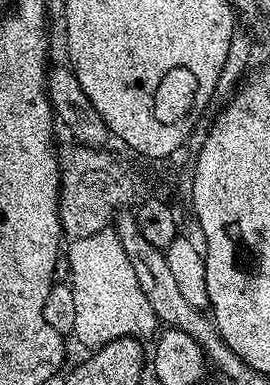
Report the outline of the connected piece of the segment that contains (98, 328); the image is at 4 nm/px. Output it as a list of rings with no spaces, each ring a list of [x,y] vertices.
[[[104,231],[71,241],[68,246],[65,255],[71,268],[69,284],[77,310],[73,336],[81,344],[88,345],[87,349],[94,351],[122,337],[146,339],[157,329],[153,307],[149,307],[149,299],[145,299],[141,291],[141,283],[137,283],[133,263],[129,263],[129,255],[125,255],[118,233]]]

